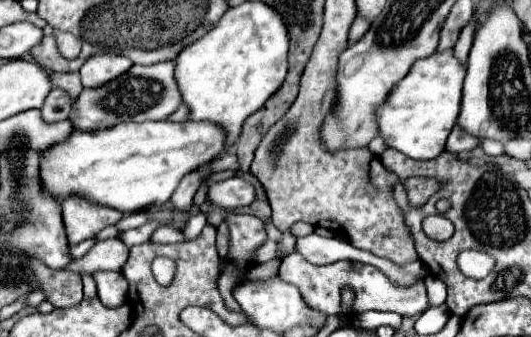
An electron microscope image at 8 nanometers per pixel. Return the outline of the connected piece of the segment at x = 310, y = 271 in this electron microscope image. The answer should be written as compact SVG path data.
M293 251L281 259L279 267L279 277L285 283L295 285L301 291L303 301L307 303L309 309L321 311L325 315L342 314L341 307L341 287L349 285L355 289L355 305L353 311L365 313L365 311L393 311L399 315L417 315L423 313L429 303L427 303L427 293L425 293L425 283L423 279L415 281L411 287L409 285L395 285L383 271L379 271L373 265L367 263L353 263L353 261L337 261L329 265L313 265L307 259L301 257L301 253Z

